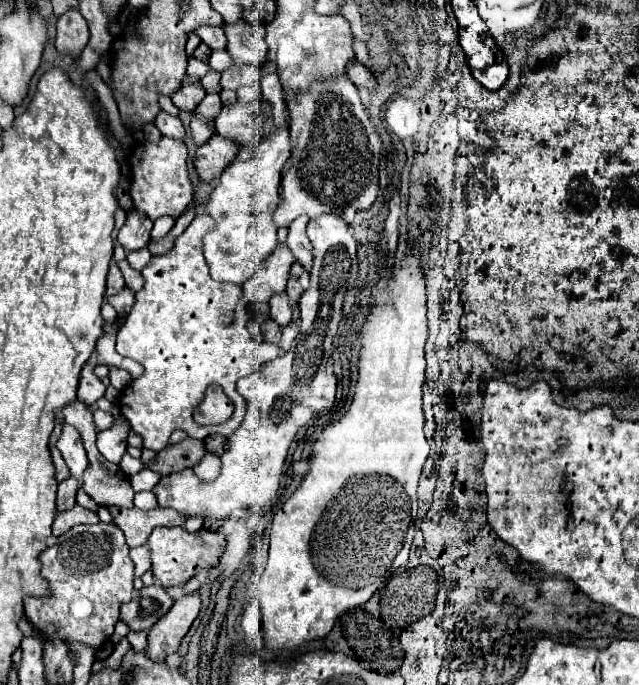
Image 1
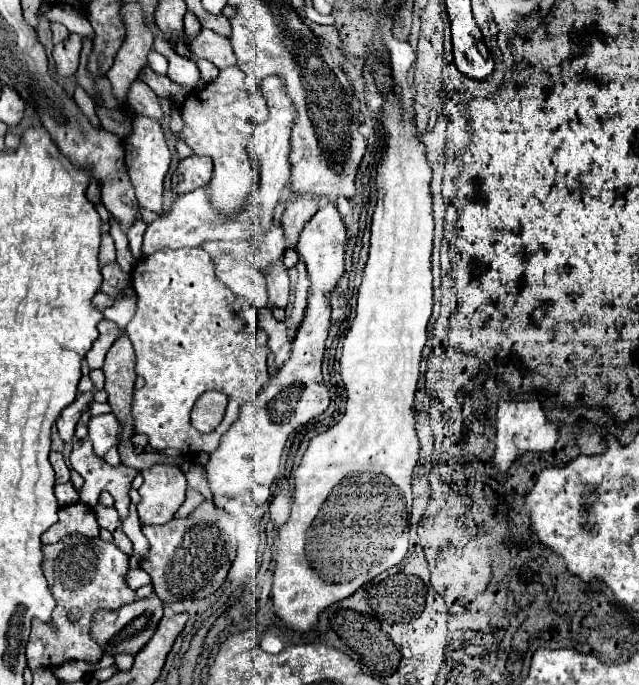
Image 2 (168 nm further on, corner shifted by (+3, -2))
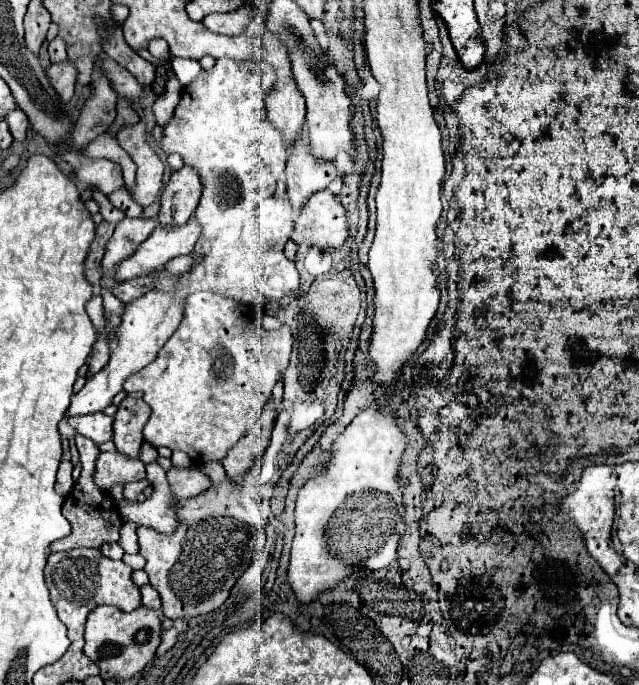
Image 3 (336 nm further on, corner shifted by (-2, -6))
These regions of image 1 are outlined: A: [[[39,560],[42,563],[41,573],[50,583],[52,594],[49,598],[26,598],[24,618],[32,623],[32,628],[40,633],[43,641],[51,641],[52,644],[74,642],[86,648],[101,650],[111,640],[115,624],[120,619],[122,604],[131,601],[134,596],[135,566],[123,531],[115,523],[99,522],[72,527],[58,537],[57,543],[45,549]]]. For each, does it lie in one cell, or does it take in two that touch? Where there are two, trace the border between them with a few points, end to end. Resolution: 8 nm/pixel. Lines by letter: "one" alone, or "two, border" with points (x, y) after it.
A: one

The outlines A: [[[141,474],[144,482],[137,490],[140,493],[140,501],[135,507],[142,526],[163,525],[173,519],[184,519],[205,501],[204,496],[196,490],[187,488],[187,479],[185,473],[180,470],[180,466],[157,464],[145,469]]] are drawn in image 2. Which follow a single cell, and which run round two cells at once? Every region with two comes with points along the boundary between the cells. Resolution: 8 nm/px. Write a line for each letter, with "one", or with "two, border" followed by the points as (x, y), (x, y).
A: two, border (187, 488), (184, 493), (183, 502), (175, 511), (173, 518)

